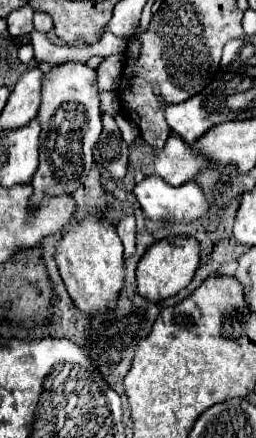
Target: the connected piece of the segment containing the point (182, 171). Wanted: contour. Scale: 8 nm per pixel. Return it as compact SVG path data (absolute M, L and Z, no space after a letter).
M138 136L130 144L128 154L128 168L142 170L144 176L154 174L168 182L170 186L180 186L194 178L194 174L208 166L204 158L200 158L180 136L170 136L162 150L156 150L154 146L148 146L142 136Z

